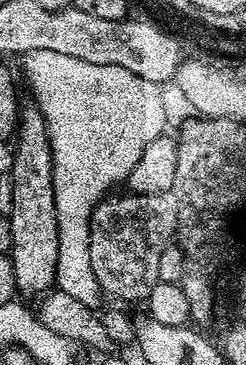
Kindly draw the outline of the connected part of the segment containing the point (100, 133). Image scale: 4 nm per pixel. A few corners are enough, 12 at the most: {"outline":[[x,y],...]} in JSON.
{"outline":[[23,54],[46,119],[57,290],[96,311],[94,214],[165,132],[160,85]]}

